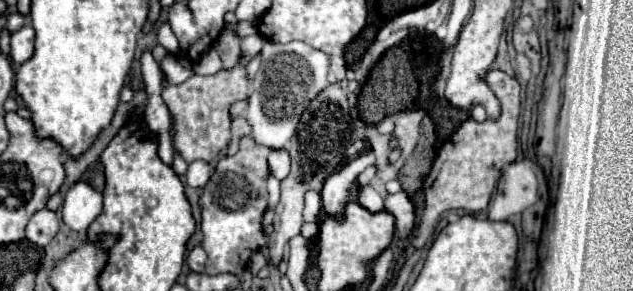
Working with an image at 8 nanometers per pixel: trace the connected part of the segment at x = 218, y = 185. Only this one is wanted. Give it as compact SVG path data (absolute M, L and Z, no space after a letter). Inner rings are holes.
M251 137L241 139L241 147L233 157L219 159L215 175L203 187L199 199L201 207L201 231L203 231L203 249L207 251L205 271L209 275L233 273L241 275L247 269L249 257L265 245L261 217L267 209L267 155L269 147L257 145Z

